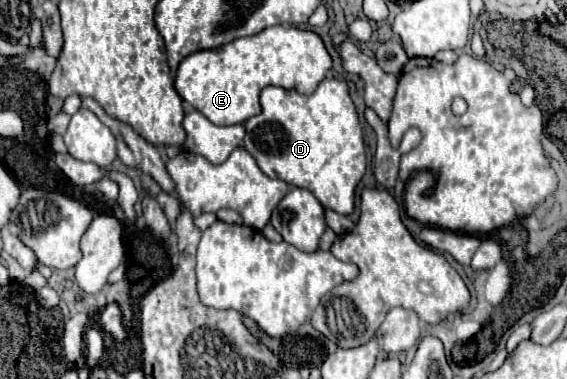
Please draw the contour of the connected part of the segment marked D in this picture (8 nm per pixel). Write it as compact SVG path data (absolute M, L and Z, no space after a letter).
M324 79L312 95L266 87L260 95L262 113L246 121L244 149L272 179L308 189L326 209L340 215L354 211L356 187L366 171L364 133L350 89L340 79Z

